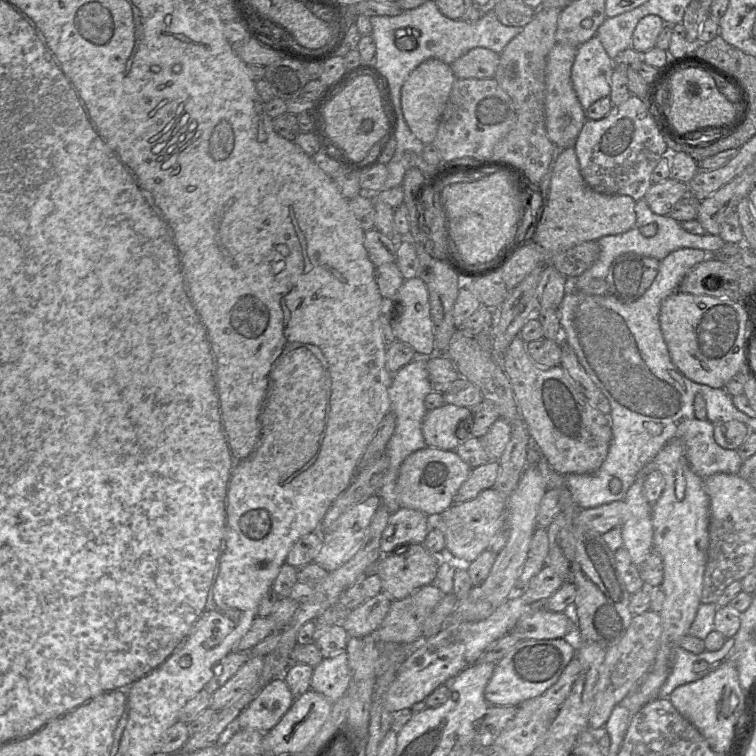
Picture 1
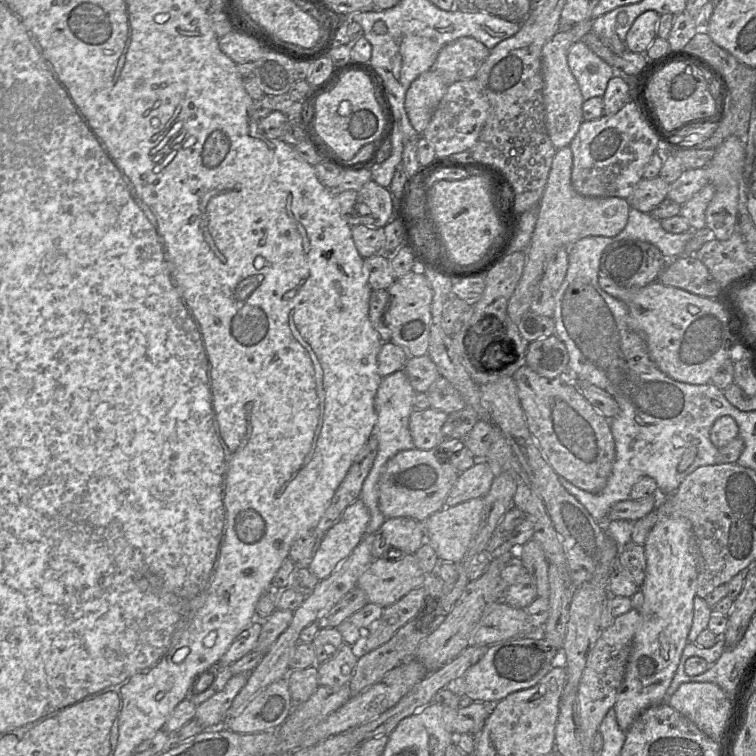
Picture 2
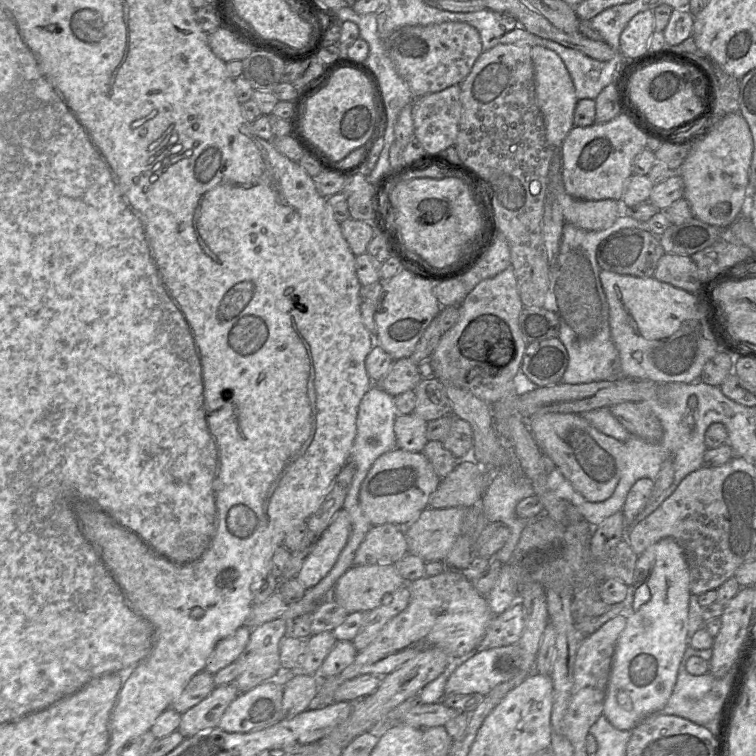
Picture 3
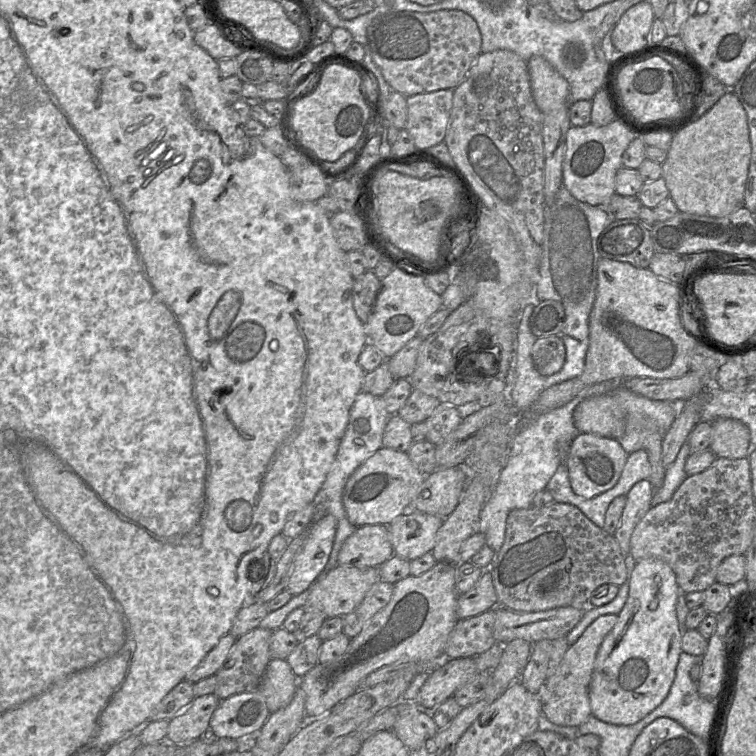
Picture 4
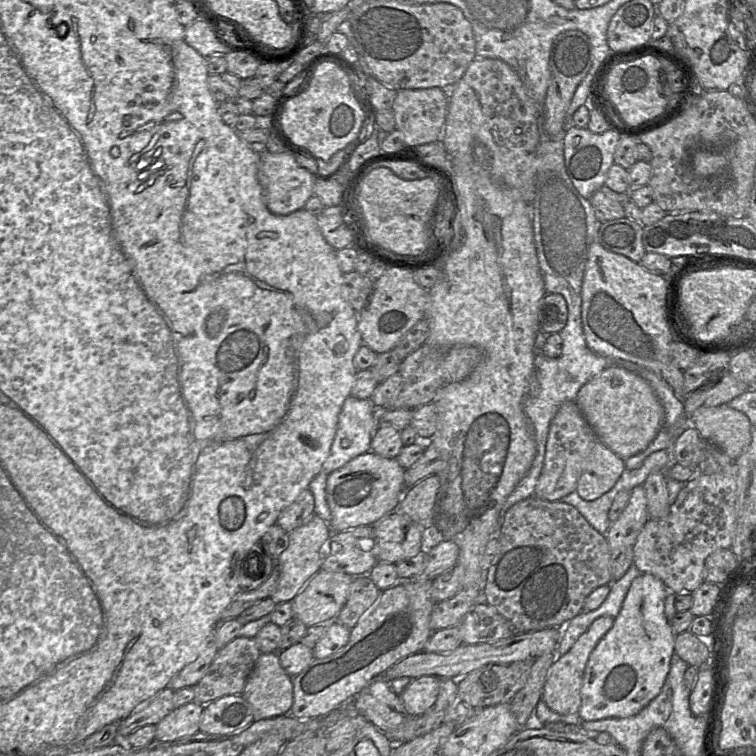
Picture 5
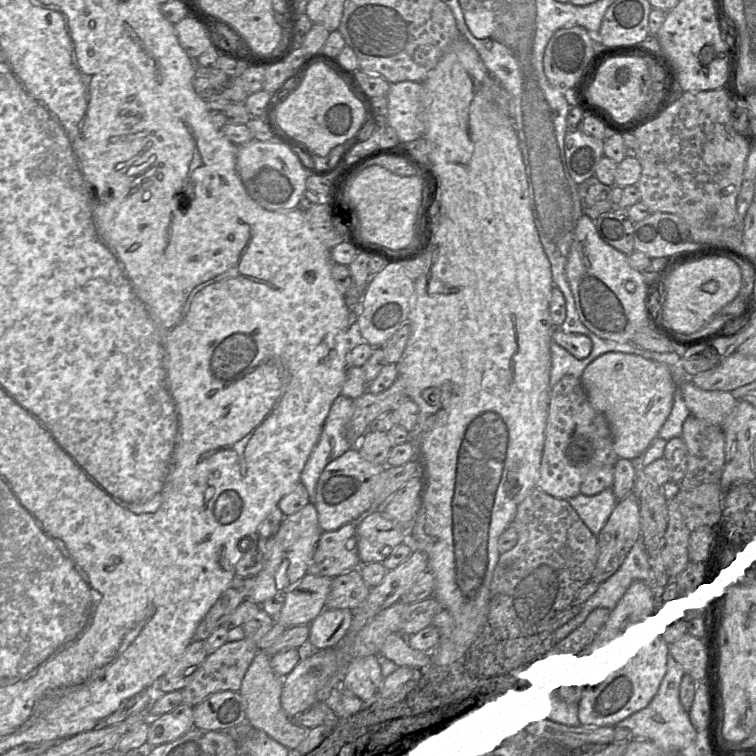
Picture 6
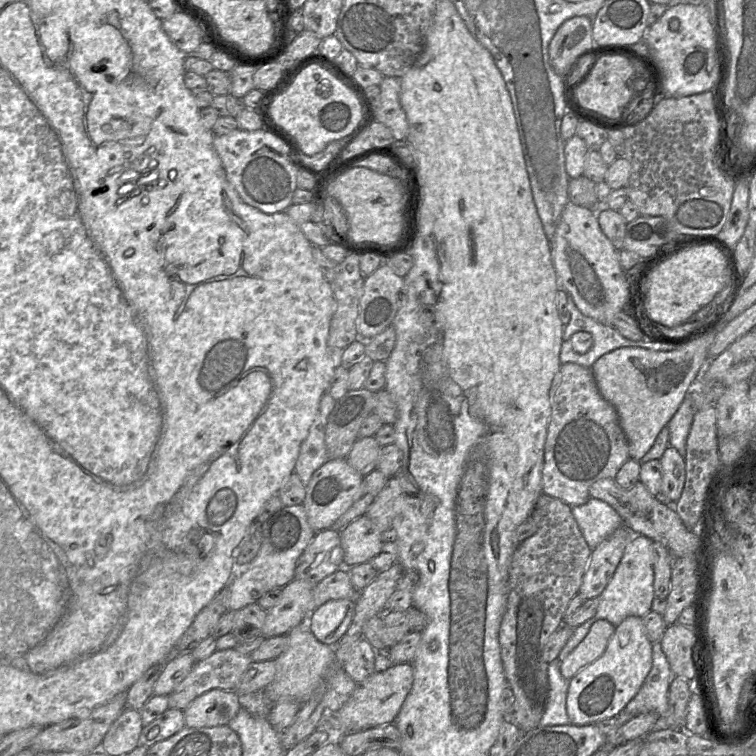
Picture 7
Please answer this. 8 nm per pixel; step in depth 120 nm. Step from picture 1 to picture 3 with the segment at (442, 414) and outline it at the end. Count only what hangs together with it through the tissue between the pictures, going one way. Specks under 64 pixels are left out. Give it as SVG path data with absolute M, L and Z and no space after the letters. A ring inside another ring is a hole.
M414 413L398 415L394 422L398 448L410 452L421 452L428 442L427 423Z

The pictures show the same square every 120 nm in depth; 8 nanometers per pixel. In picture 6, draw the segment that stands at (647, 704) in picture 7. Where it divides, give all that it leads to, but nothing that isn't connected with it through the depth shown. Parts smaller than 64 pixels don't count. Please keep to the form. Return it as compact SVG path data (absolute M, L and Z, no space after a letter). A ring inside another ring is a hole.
M668 652L664 677L650 703L616 725L627 728L633 737L649 738L663 750L679 750L694 744L698 731L692 725L688 711L682 706L679 699L679 686L684 674L683 667Z

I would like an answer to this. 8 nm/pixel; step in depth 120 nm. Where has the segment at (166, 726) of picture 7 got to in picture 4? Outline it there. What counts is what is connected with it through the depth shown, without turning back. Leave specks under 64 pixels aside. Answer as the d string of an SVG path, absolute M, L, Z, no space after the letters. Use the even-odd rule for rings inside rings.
M214 693L195 697L169 720L167 739L173 743L188 743L208 733L211 716L220 702Z

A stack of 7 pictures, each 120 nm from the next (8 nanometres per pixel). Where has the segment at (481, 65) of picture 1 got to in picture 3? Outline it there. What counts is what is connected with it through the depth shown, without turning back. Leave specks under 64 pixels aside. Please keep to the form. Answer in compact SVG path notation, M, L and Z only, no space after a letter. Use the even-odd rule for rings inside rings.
M460 21L404 26L394 31L388 39L388 54L398 74L410 87L413 100L460 84L482 52L478 30Z

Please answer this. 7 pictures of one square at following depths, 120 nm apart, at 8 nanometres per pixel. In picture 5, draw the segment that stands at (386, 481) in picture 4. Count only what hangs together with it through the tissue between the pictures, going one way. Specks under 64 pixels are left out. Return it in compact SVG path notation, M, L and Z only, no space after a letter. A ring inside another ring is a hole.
M373 451L364 453L327 478L327 502L332 514L332 532L341 532L358 526L371 526L387 514L398 509L406 490L405 469L396 458L385 458Z

